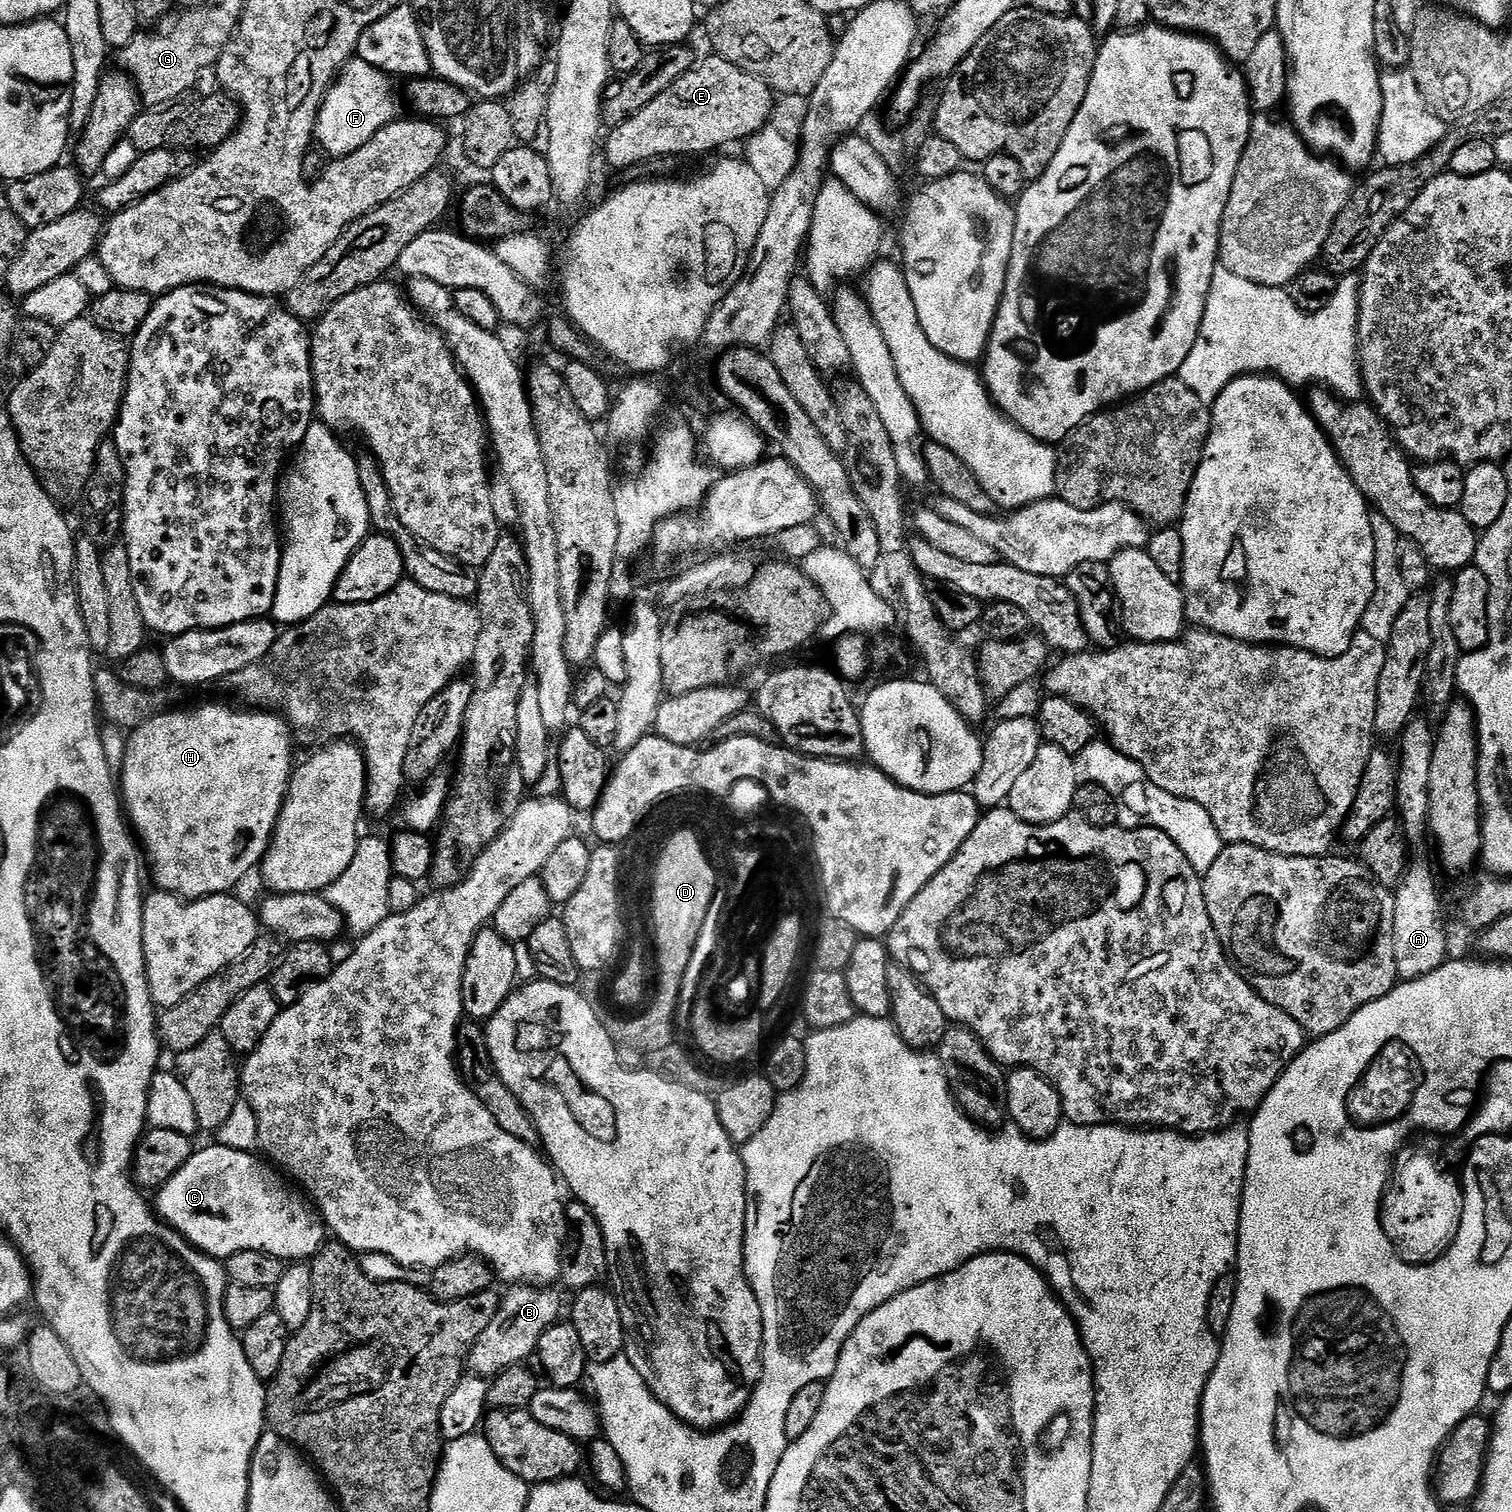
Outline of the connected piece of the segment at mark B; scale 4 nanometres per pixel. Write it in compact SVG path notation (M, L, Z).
M512 1286L510 1294L501 1304L501 1308L493 1311L490 1326L482 1330L482 1334L477 1337L470 1354L468 1355L467 1371L474 1376L483 1378L495 1378L500 1372L507 1370L508 1367L523 1365L532 1356L537 1355L537 1348L540 1339L551 1327L554 1327L561 1319L560 1316L560 1296L548 1286Z

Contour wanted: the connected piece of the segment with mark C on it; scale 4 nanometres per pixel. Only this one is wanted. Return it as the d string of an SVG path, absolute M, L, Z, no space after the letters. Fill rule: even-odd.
M212 1142L201 1152L200 1149L193 1151L190 1162L186 1162L186 1166L159 1189L157 1196L160 1197L154 1200L154 1204L160 1219L207 1256L227 1258L242 1250L258 1250L285 1262L311 1261L326 1243L326 1225L319 1211L299 1191L291 1192L289 1181L271 1163L257 1156L227 1148L218 1142Z

